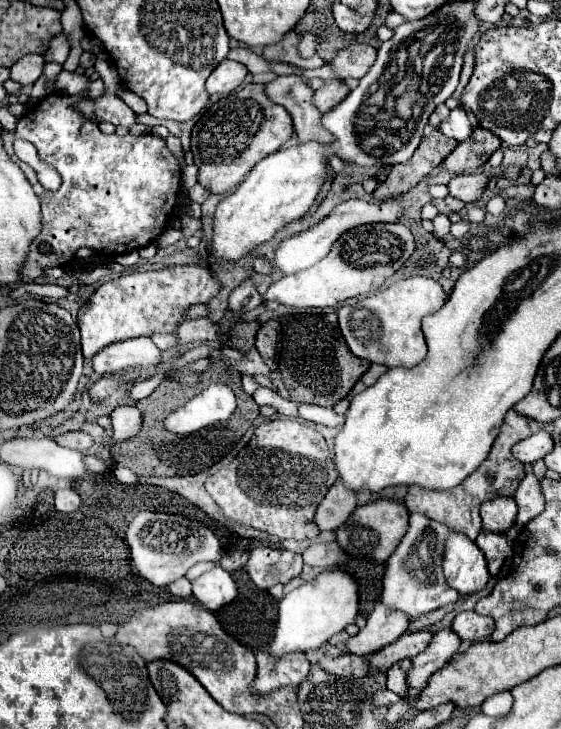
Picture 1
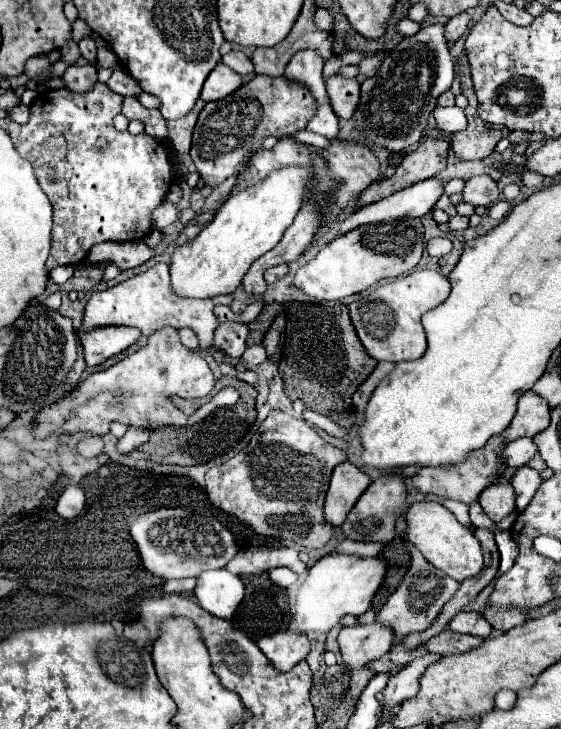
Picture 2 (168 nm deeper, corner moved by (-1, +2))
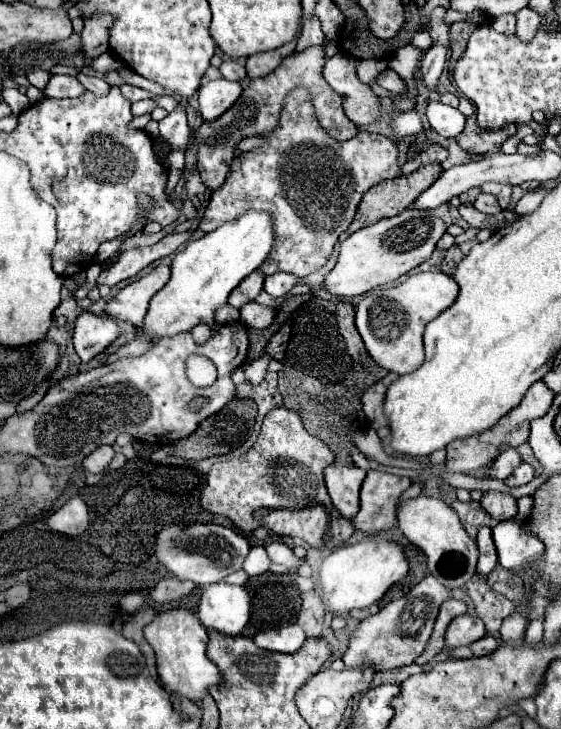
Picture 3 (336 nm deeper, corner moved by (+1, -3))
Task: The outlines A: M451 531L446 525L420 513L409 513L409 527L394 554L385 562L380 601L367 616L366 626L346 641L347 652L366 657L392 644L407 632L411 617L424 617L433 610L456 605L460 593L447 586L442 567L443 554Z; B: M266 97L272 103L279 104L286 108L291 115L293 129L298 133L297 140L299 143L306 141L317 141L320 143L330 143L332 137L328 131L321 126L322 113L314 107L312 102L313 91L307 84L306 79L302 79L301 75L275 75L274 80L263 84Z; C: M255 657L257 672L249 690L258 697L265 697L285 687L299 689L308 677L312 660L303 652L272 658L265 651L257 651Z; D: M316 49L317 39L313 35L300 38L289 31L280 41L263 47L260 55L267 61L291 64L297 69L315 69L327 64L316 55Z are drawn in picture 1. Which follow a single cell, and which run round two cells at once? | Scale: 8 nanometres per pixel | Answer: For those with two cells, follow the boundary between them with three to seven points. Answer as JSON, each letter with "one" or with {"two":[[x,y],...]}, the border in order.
{"A":{"two":[[380,601],[391,608],[401,609],[410,617]]},"B":"one","C":"one","D":{"two":[[300,38],[296,47],[298,54],[306,57],[315,55]]}}

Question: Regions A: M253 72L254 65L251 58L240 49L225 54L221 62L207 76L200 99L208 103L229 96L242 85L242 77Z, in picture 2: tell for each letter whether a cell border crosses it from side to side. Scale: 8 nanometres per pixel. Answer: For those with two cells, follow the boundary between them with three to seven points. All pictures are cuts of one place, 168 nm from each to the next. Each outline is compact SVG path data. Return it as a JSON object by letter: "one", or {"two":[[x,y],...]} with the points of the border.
{"A":{"two":[[221,62],[232,69],[242,76]]}}

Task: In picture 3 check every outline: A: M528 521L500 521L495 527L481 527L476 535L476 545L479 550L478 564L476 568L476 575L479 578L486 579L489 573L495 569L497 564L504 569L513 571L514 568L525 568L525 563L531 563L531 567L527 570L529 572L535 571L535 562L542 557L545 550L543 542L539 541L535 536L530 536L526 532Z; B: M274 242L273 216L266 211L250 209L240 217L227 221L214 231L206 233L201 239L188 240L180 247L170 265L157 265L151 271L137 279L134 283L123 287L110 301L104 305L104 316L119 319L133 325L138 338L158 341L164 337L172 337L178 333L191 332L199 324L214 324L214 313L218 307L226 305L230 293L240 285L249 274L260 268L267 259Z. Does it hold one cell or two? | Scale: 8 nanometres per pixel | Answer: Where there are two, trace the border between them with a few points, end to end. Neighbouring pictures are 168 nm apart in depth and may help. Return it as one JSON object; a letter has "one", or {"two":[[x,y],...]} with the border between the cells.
{"A":{"two":[[492,528],[491,537],[498,563]]},"B":{"two":[[170,266],[169,278],[150,299],[141,329],[138,331]]}}

